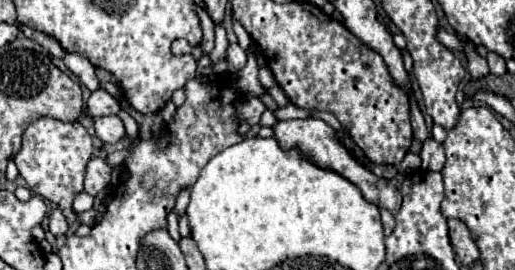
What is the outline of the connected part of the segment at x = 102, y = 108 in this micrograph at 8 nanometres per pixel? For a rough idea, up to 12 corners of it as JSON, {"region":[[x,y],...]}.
{"region":[[95,90],[87,112],[97,116],[119,114],[121,104],[107,92]]}

